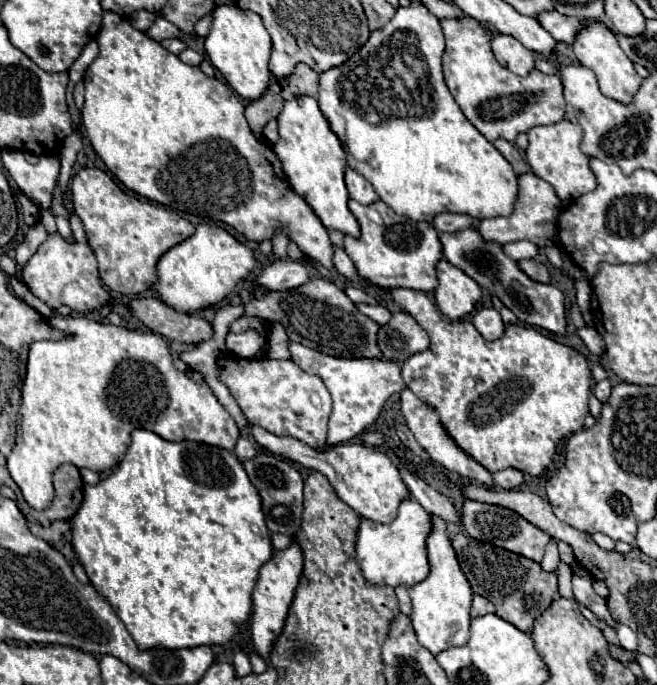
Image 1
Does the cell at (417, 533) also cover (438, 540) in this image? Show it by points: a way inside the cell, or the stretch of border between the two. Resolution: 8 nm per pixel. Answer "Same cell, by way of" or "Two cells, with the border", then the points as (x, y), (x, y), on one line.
Two cells, with the border (408, 589), (425, 580), (430, 574), (426, 547), (426, 541), (431, 531), (430, 513)

